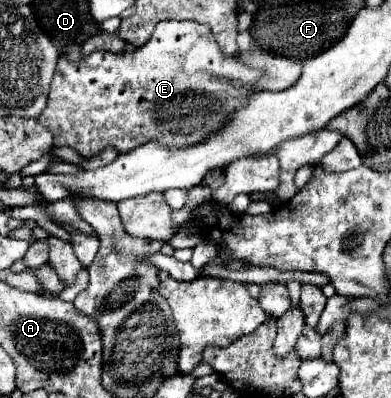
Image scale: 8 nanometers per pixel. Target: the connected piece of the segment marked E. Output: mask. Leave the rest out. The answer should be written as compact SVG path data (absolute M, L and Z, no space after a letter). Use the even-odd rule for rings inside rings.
M165 20L159 22L147 46L141 46L133 52L93 52L91 56L81 58L75 64L61 58L51 82L47 108L39 116L39 122L43 122L43 126L51 130L53 146L75 148L85 158L97 156L107 146L113 146L123 154L151 140L157 140L167 148L187 148L205 142L215 132L219 132L219 128L223 128L231 120L231 114L239 106L243 106L243 102L253 92L257 92L253 90L253 86L261 76L263 70L255 70L243 64L239 54L221 54L207 26L199 22Z

